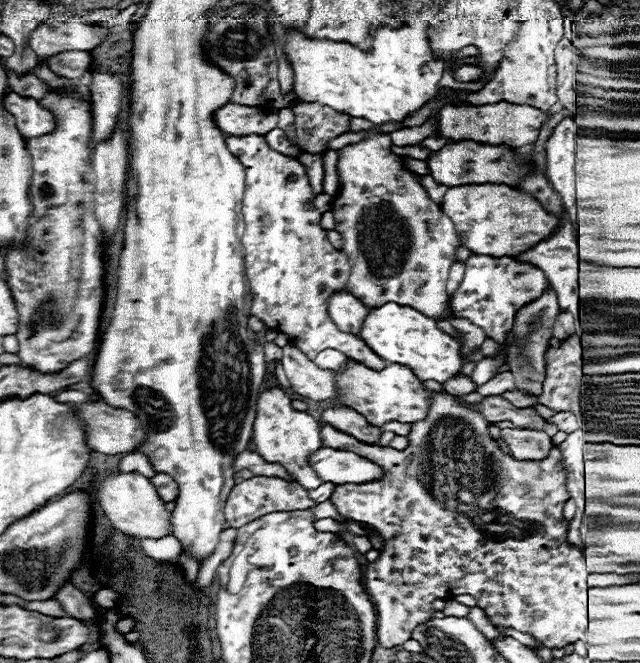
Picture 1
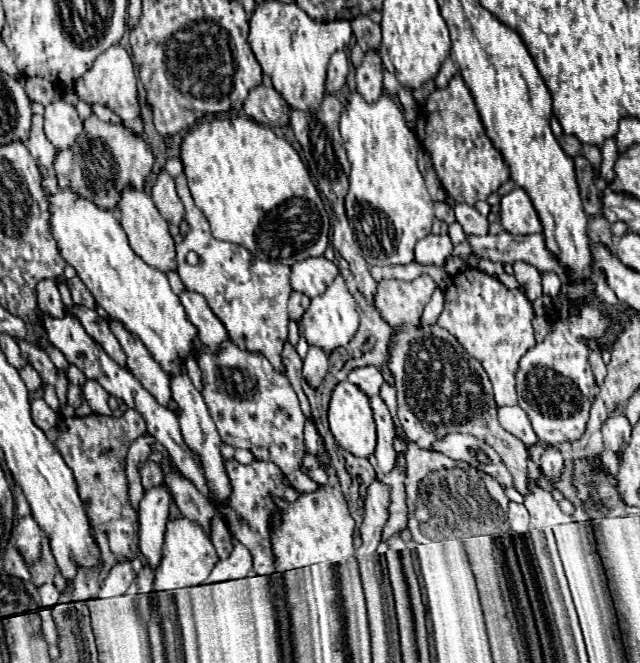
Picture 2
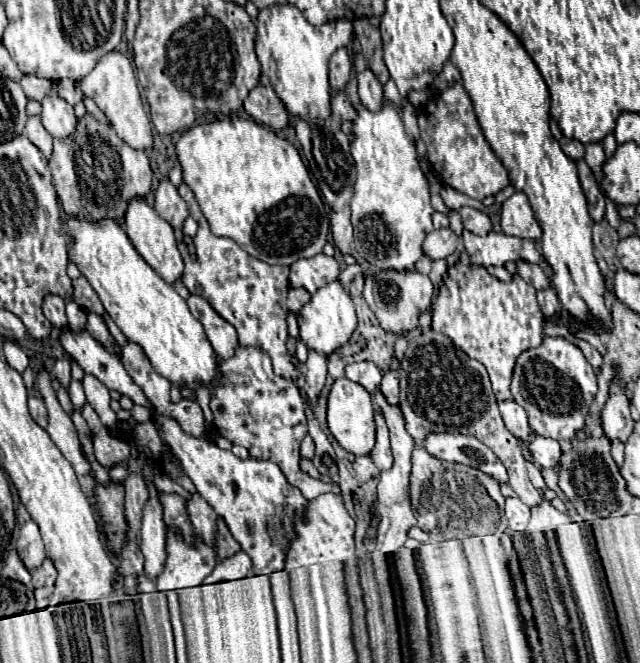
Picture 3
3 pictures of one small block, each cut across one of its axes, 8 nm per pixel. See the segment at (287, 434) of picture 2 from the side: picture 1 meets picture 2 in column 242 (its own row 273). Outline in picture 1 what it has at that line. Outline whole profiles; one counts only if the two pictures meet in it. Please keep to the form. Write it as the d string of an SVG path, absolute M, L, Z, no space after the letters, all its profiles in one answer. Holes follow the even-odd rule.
M378 132L356 144L348 144L338 150L336 172L340 178L340 194L334 200L334 220L336 230L344 236L344 252L350 260L350 278L348 292L352 292L366 308L380 308L388 302L396 302L400 306L412 306L434 320L450 320L450 296L446 292L448 270L456 260L456 248L460 246L460 238L454 230L452 220L440 212L440 206L434 204L424 186L420 184L420 176L404 168L398 154L392 152L390 134Z

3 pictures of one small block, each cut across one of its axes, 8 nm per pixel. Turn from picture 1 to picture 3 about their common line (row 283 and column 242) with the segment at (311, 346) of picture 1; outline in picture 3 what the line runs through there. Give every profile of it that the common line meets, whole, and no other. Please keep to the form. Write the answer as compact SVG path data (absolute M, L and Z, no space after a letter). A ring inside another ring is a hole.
M182 182L178 186L178 192L186 200L190 216L198 222L198 232L192 238L192 244L196 248L196 262L190 260L188 246L185 242L180 242L178 245L182 260L184 260L182 282L186 284L190 294L204 296L210 302L210 306L226 322L230 322L236 328L240 346L254 346L254 348L268 352L268 356L272 358L274 372L278 376L296 380L300 376L300 370L290 362L290 356L286 350L286 340L288 340L286 296L290 290L288 266L270 266L262 260L252 258L234 240L216 238L210 232L208 222L200 210L200 206L196 204L192 190Z

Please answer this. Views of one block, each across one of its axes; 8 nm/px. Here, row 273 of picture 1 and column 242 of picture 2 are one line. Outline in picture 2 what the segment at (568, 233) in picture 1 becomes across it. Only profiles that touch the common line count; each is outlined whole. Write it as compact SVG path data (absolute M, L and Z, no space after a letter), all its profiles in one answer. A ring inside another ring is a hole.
M232 536L232 544L234 544L232 554L226 560L218 560L214 570L210 572L210 576L208 576L210 584L254 576L254 572L252 572L252 554L248 552L248 548L244 548L244 544L240 544L234 536Z

